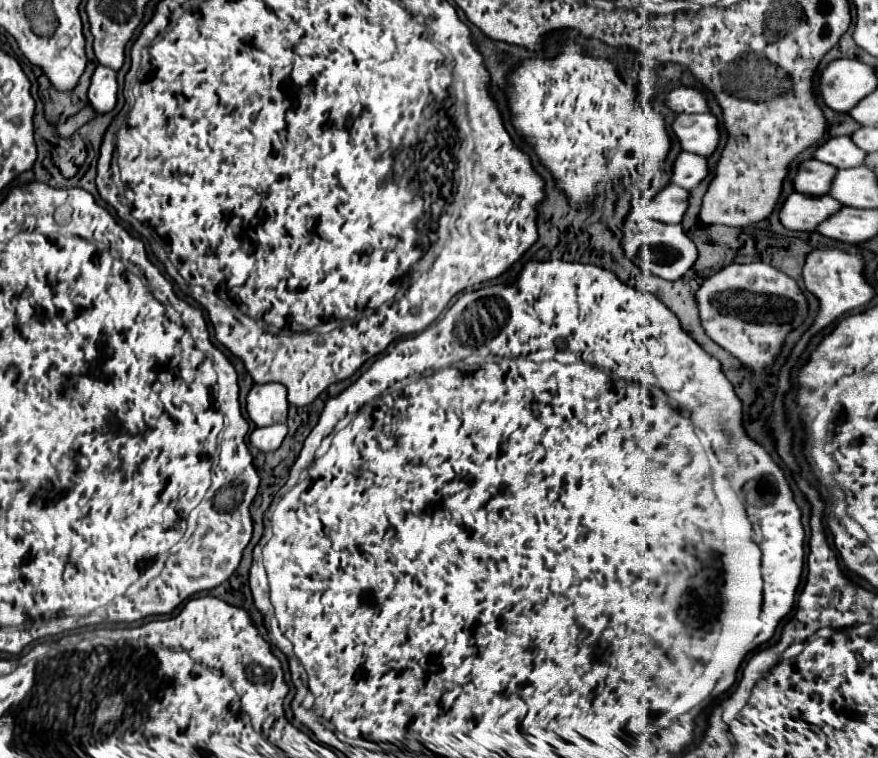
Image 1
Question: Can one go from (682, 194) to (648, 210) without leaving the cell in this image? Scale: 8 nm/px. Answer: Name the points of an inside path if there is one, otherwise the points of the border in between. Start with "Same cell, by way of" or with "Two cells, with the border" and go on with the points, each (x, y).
Same cell, by way of (664, 199)

